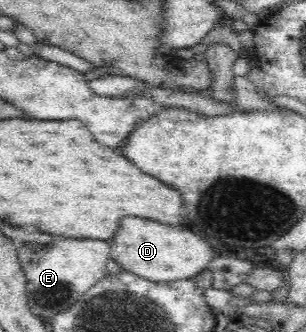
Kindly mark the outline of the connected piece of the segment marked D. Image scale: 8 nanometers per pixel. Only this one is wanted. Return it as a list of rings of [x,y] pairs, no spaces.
[[[125,217],[121,221],[110,251],[110,258],[117,261],[125,271],[155,282],[190,279],[207,269],[213,257],[215,253],[209,243],[191,231],[181,231],[181,227],[169,227],[141,217]]]

